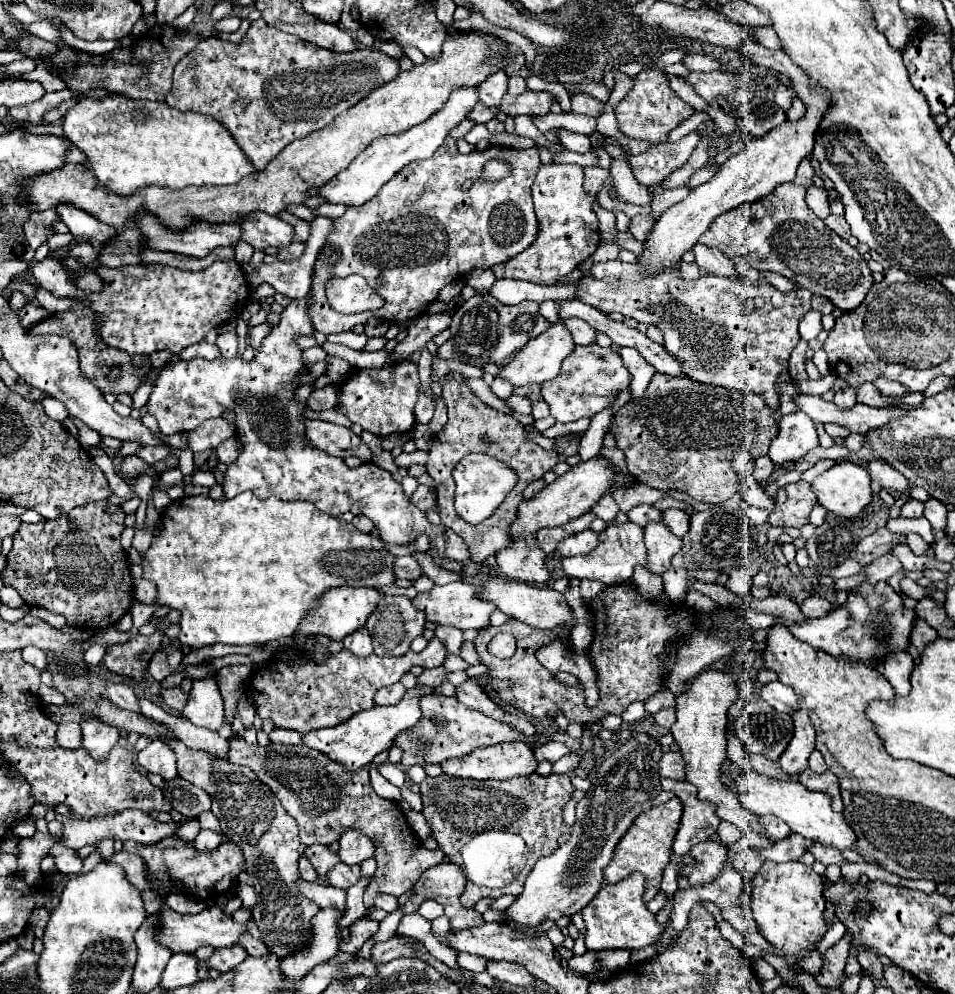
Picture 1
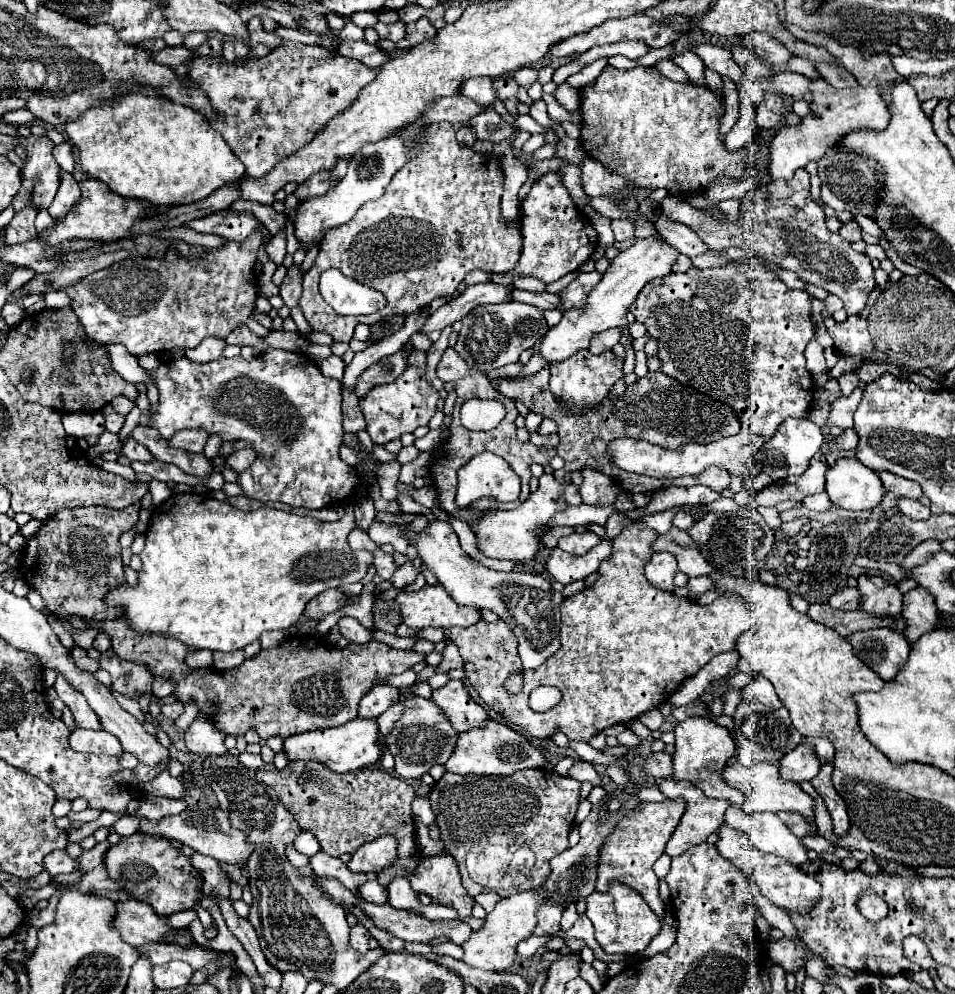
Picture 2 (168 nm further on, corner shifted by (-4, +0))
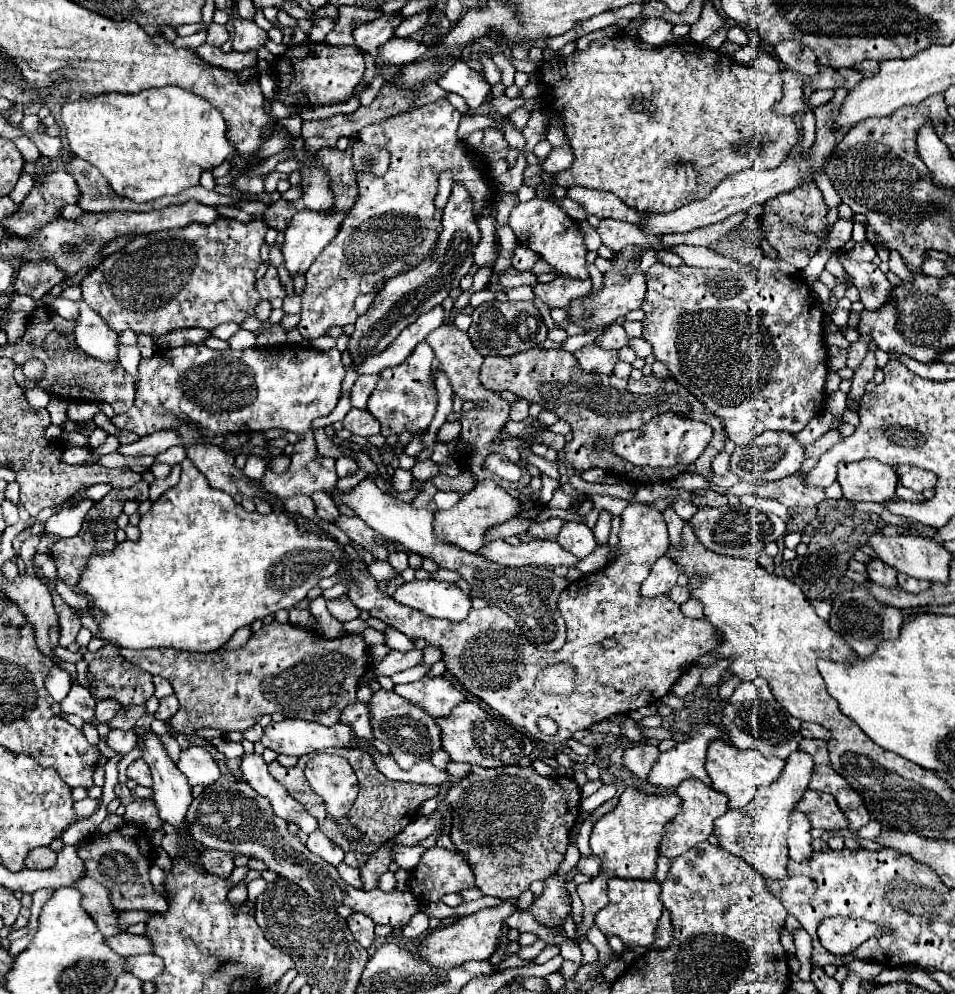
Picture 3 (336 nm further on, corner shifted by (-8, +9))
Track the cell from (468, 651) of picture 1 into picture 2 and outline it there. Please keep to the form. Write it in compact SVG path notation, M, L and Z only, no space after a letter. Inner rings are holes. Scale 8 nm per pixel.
M446 644L446 648L442 650L442 662L436 666L436 672L448 672L452 668L462 668L464 662L458 654L456 644Z

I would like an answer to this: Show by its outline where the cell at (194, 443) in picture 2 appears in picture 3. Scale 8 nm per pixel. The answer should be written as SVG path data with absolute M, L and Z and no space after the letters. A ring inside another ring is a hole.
M174 429L158 431L154 435L146 435L146 437L142 437L140 441L136 441L132 445L120 445L118 453L134 455L134 457L136 455L152 455L152 457L156 457L158 453L164 453L172 445L182 445L182 437Z

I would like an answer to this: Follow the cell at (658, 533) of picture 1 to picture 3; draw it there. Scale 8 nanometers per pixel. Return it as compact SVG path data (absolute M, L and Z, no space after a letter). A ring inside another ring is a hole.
M662 555L652 565L652 571L650 571L648 579L642 583L640 593L644 597L656 597L656 595L668 593L676 585L676 577L678 577L678 565L674 563L672 557Z

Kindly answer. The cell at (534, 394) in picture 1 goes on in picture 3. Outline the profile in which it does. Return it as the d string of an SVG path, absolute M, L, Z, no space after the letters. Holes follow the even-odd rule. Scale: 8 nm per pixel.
M530 349L522 351L518 355L510 357L486 357L480 373L482 385L492 391L512 391L520 399L526 399L530 403L538 403L544 409L556 413L560 419L568 421L574 439L566 443L564 447L564 459L576 469L592 469L600 467L604 471L610 471L612 475L628 477L622 481L628 483L664 483L680 473L698 473L704 479L710 479L712 475L712 461L714 457L724 449L726 433L724 423L718 415L714 415L698 397L694 397L686 387L682 387L676 379L660 379L654 373L642 377L640 381L634 379L618 379L614 375L586 375L578 371L578 363L574 363L574 357L562 349ZM662 413L678 413L686 419L702 419L714 429L714 439L698 457L698 463L692 465L678 465L678 467L634 467L626 463L624 459L614 457L610 451L612 435L614 431L626 431L626 429L640 429L650 419L660 417ZM598 439L604 441L602 451L596 451Z

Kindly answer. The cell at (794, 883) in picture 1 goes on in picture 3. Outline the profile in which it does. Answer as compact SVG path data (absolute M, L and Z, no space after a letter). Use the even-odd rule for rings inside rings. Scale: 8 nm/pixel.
M794 751L786 759L786 767L782 771L782 779L778 783L772 783L770 787L758 789L756 797L742 809L728 809L726 815L718 817L714 821L716 837L720 847L724 847L728 853L742 857L748 861L760 875L780 881L788 879L786 865L788 865L788 851L784 849L784 835L788 831L788 815L794 807L794 803L804 795L808 789L810 777L812 777L814 761L806 751Z

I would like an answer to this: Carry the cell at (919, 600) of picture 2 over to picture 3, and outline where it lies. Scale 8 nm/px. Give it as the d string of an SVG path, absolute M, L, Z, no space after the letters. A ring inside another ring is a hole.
M898 573L898 585L908 593L920 593L930 589L930 583L922 583L920 579L910 579L908 575L902 575L902 573Z

